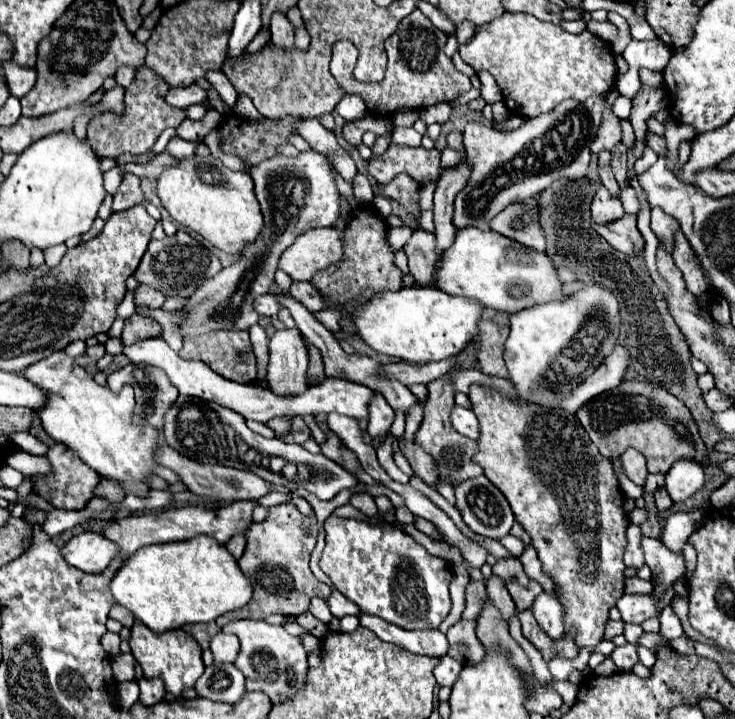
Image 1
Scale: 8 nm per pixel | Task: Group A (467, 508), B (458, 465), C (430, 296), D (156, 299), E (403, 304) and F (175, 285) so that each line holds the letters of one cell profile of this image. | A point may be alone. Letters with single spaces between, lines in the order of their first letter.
A
B
C E
D
F

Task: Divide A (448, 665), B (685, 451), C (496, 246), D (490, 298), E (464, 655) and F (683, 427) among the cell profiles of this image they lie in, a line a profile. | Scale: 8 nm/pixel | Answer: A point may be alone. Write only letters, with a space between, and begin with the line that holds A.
A
B F
C D
E

